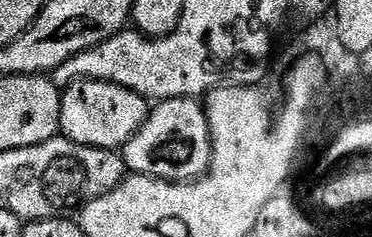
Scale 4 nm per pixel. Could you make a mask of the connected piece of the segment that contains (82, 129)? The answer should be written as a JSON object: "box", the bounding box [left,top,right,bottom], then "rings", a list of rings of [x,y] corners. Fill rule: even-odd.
{"box":[60,80,150,150],"rings":[[[80,80],[62,91],[60,135],[83,146],[120,150],[145,125],[150,107],[145,97],[123,86],[102,80]]]}

